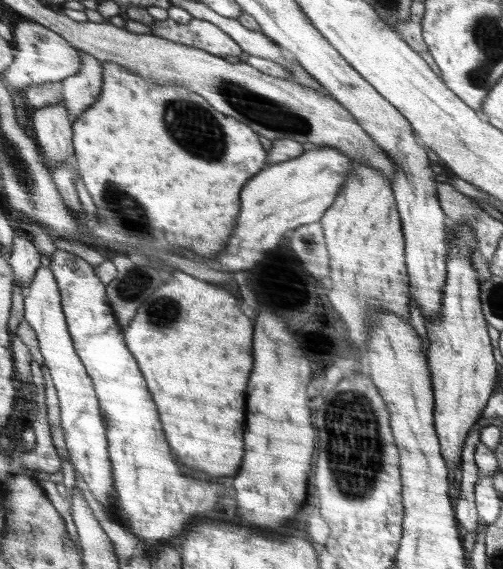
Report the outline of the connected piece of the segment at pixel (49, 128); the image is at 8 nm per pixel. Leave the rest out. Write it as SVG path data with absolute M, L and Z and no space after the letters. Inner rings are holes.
M65 101L37 107L33 114L37 142L45 151L49 166L55 167L76 156L74 145L74 120Z

